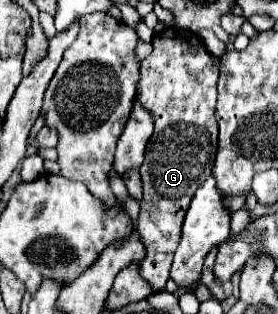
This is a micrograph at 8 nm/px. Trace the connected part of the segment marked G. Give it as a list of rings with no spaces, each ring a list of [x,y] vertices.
[[[171,26],[171,28],[165,28],[161,30],[159,34],[155,34],[153,38],[153,52],[141,62],[141,78],[139,78],[139,86],[137,86],[137,100],[147,108],[151,110],[153,114],[153,120],[155,120],[155,132],[147,144],[147,150],[145,150],[145,162],[141,166],[141,174],[143,174],[143,200],[141,200],[141,212],[139,212],[139,218],[137,218],[137,232],[139,232],[139,238],[145,246],[145,260],[141,262],[141,274],[143,278],[153,286],[155,292],[163,290],[165,288],[165,282],[169,278],[169,268],[171,268],[171,262],[173,262],[173,254],[179,246],[179,238],[181,238],[181,226],[183,226],[183,214],[187,214],[187,206],[191,202],[191,198],[195,196],[195,190],[199,188],[199,184],[203,180],[207,180],[211,176],[211,170],[213,170],[213,164],[215,164],[215,154],[217,154],[217,120],[215,120],[215,100],[217,100],[217,78],[219,78],[219,68],[221,68],[221,60],[215,58],[209,50],[205,50],[205,44],[201,42],[201,38],[189,30],[179,30],[177,26]]]

